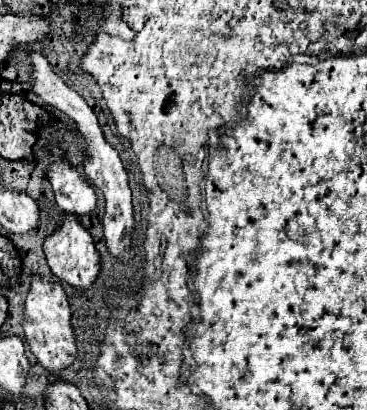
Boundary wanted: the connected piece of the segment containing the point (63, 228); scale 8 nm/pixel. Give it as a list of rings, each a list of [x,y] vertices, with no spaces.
[[[63,215],[61,225],[45,237],[43,241],[43,251],[47,257],[47,263],[53,271],[53,275],[57,275],[61,281],[69,283],[75,289],[89,289],[93,285],[93,281],[97,279],[99,273],[99,255],[95,249],[95,243],[89,235],[89,231],[81,225],[77,215]]]

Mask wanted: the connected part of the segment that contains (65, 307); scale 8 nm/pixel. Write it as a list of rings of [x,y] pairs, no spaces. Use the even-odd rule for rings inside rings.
[[[31,275],[31,287],[25,299],[25,317],[21,327],[25,331],[25,339],[29,343],[31,353],[47,371],[59,375],[61,369],[65,369],[69,363],[75,361],[75,355],[69,353],[77,351],[75,333],[71,327],[71,309],[61,283],[43,281],[39,275]]]

